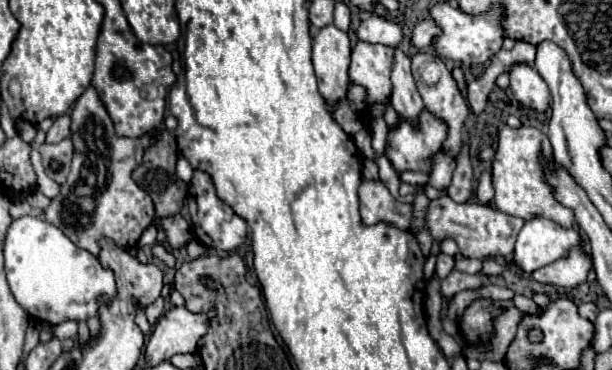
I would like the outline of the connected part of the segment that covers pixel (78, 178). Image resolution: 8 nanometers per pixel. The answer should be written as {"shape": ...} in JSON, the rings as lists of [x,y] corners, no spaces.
{"shape":[[[88,87],[72,111],[72,171],[66,185],[60,187],[58,197],[54,197],[44,211],[46,221],[56,225],[74,245],[94,253],[94,257],[98,257],[98,241],[102,237],[112,239],[126,251],[136,247],[144,229],[154,223],[154,205],[148,193],[132,181],[130,173],[142,161],[142,153],[154,139],[154,133],[140,139],[118,137],[98,93],[94,87]]]}

